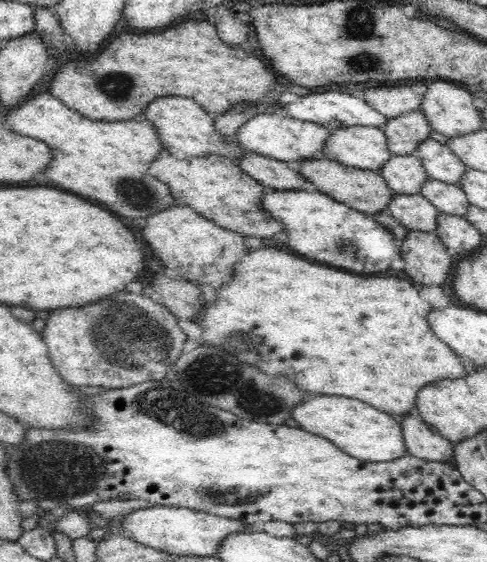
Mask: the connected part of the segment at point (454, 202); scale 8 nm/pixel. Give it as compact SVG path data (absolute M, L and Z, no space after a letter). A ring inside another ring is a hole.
M439 180L424 181L419 192L428 199L440 213L462 217L469 202L464 191L456 184L448 184Z

